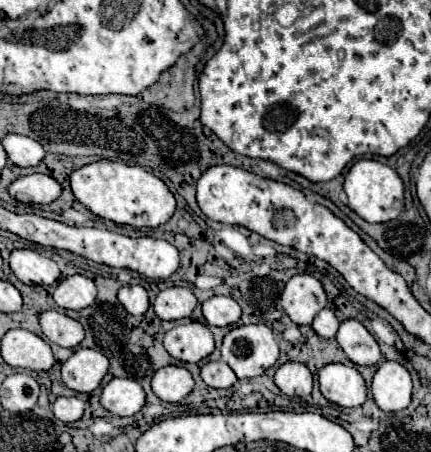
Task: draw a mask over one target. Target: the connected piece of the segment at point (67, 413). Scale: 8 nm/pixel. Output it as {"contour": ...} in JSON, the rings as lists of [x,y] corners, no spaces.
{"contour":[[[57,397],[53,401],[51,409],[53,409],[57,419],[61,419],[65,423],[71,423],[71,421],[77,421],[77,419],[83,417],[85,403],[79,397]]]}

